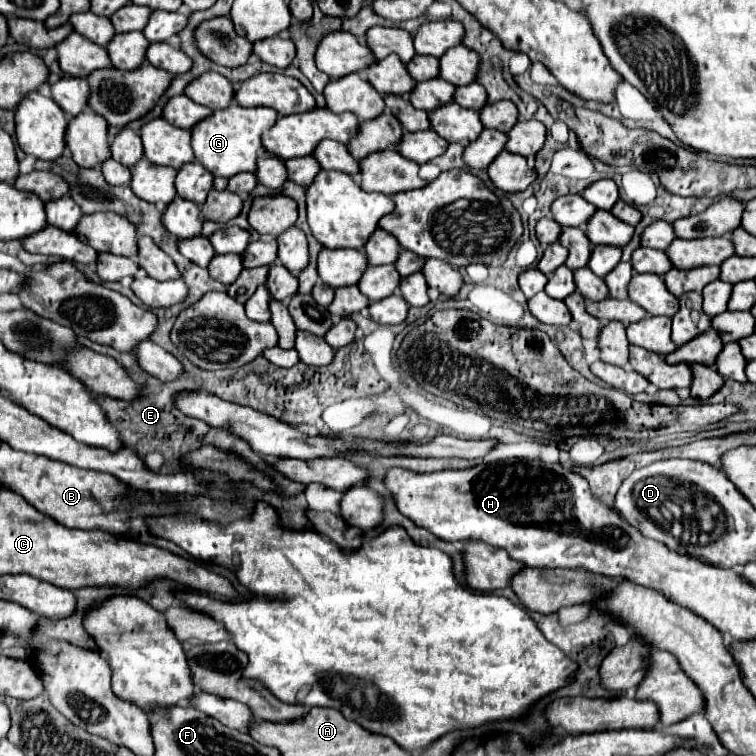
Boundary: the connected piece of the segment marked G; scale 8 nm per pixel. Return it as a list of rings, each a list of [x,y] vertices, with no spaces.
[[[230,104],[224,110],[214,110],[208,118],[200,120],[192,128],[192,148],[194,158],[214,176],[230,178],[238,172],[254,172],[256,170],[256,156],[262,148],[260,136],[264,128],[274,124],[278,112],[272,108],[242,108],[238,104]]]

